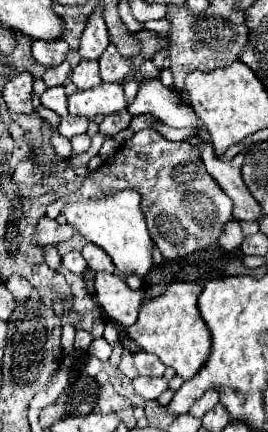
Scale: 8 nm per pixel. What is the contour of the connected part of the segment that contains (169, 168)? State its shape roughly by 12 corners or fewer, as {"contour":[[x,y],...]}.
{"contour":[[141,130],[77,196],[141,194],[165,260],[215,244],[233,202],[197,146]]}

